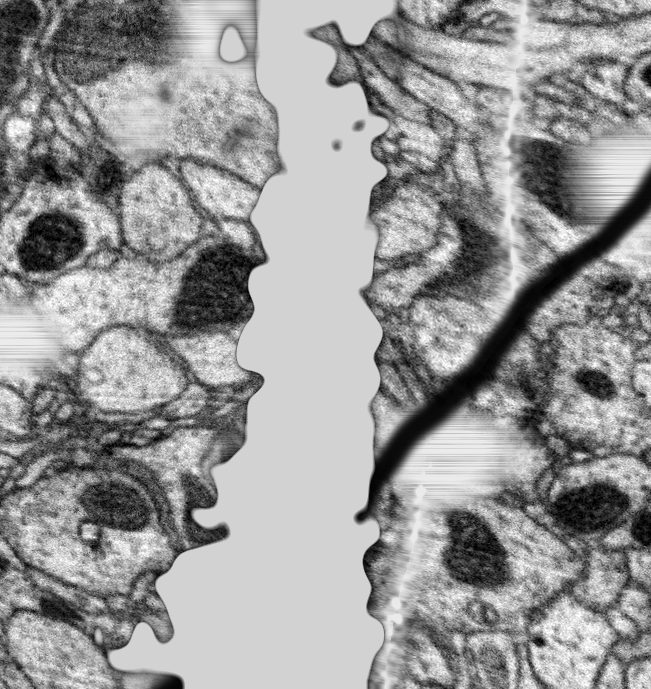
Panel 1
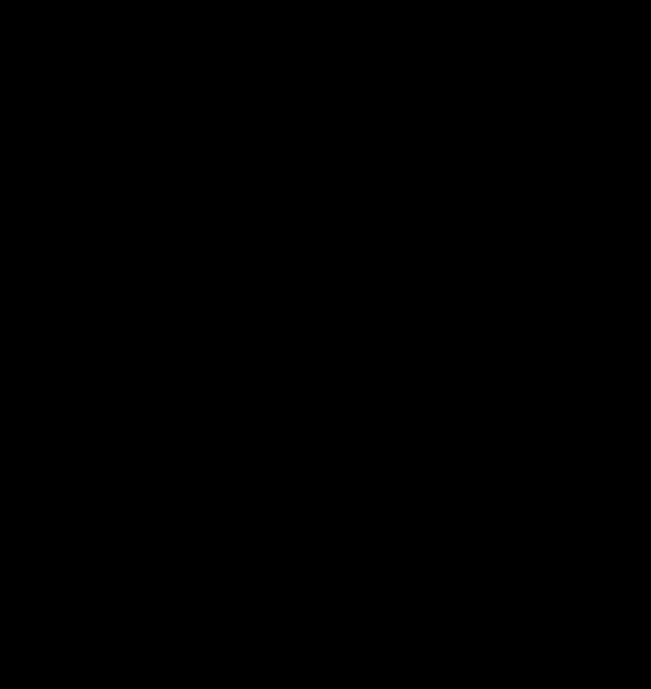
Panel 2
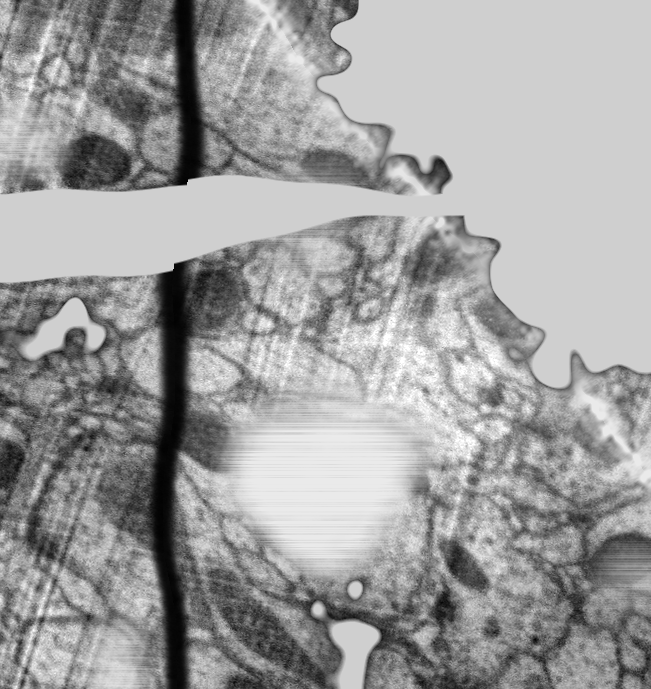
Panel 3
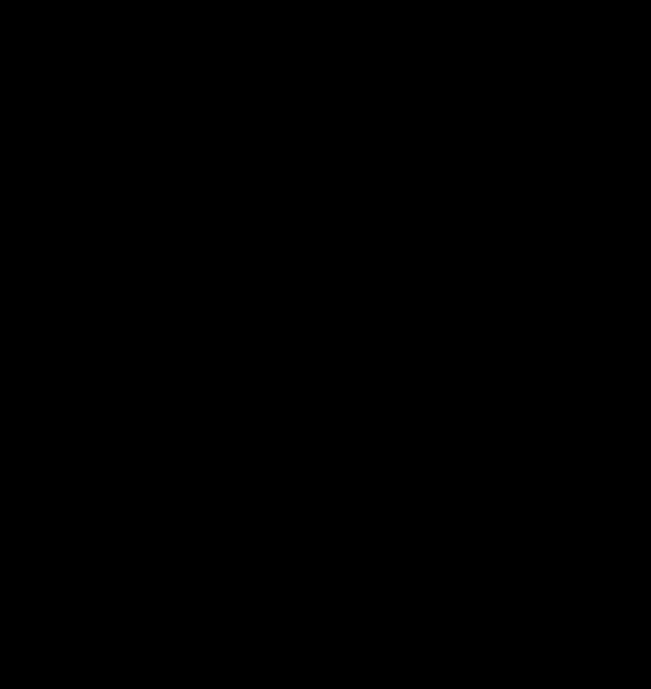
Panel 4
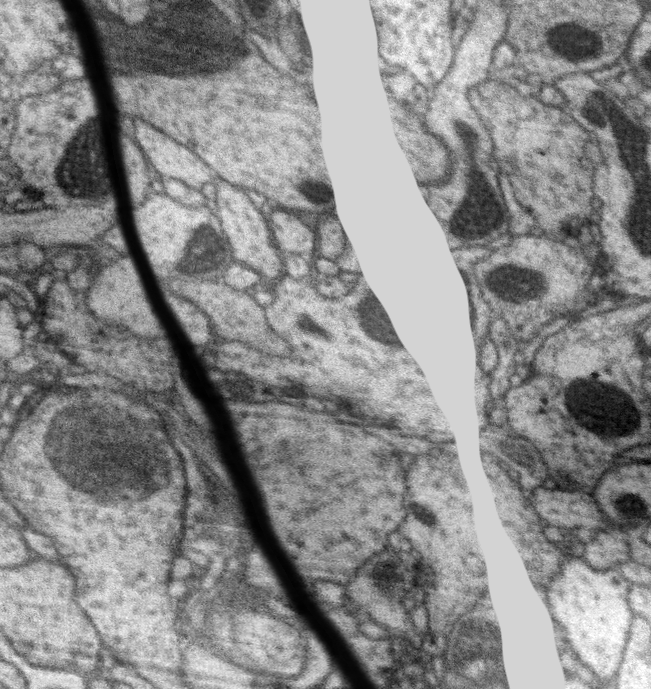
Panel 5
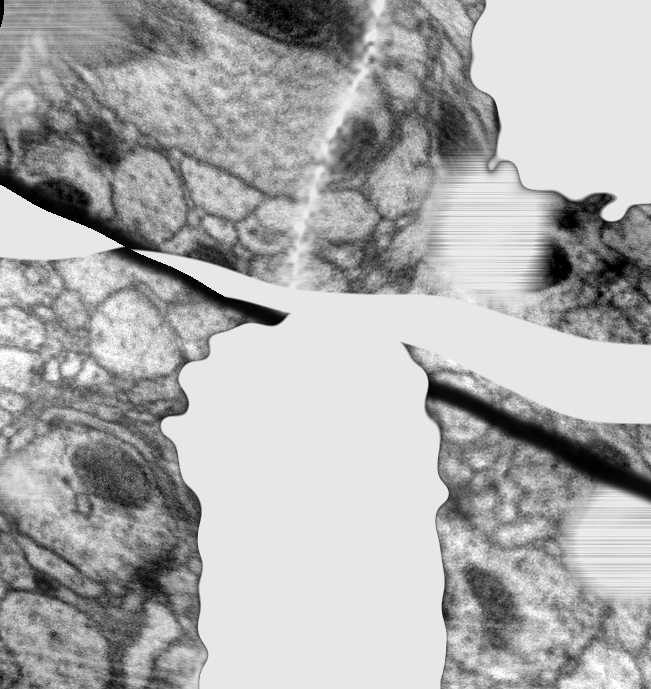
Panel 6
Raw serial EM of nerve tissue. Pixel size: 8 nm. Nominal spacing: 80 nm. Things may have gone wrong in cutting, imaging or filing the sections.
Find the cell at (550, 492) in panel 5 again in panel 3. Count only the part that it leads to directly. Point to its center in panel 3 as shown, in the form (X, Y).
(566, 546)

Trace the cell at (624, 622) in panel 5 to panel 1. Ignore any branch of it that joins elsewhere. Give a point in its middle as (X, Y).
(568, 643)

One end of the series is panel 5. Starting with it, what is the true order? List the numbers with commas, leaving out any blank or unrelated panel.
5, 3, 6, 1

